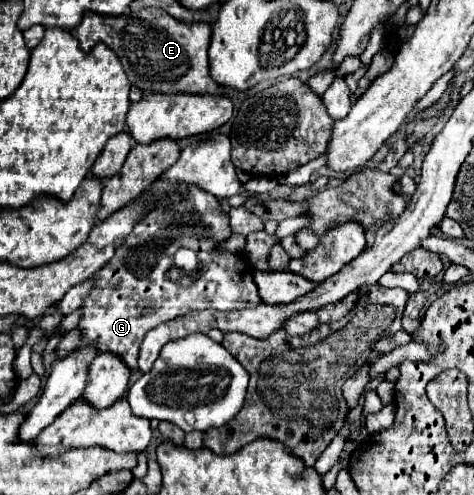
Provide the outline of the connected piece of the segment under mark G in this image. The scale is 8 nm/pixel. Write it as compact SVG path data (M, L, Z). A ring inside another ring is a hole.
M198 187L190 189L188 199L178 205L172 205L172 209L168 205L166 205L166 209L164 207L154 209L144 221L140 221L134 227L134 231L126 237L126 241L116 249L114 257L96 273L98 283L96 283L94 291L84 299L84 303L82 303L84 317L78 323L78 327L82 329L82 345L96 343L98 351L112 351L112 353L120 355L130 369L138 369L140 343L142 343L144 335L150 329L158 327L160 323L166 323L174 317L186 315L190 311L200 311L200 309L228 311L228 309L262 305L258 289L252 279L254 267L248 261L240 259L236 253L216 253L214 251L214 247L220 241L228 239L230 235L232 233L230 233L230 225L228 225L228 215L222 211L218 199ZM180 247L194 249L198 253L198 261L202 265L202 267L198 267L200 277L190 287L178 287L180 275L178 275L178 267L172 261L172 255Z

